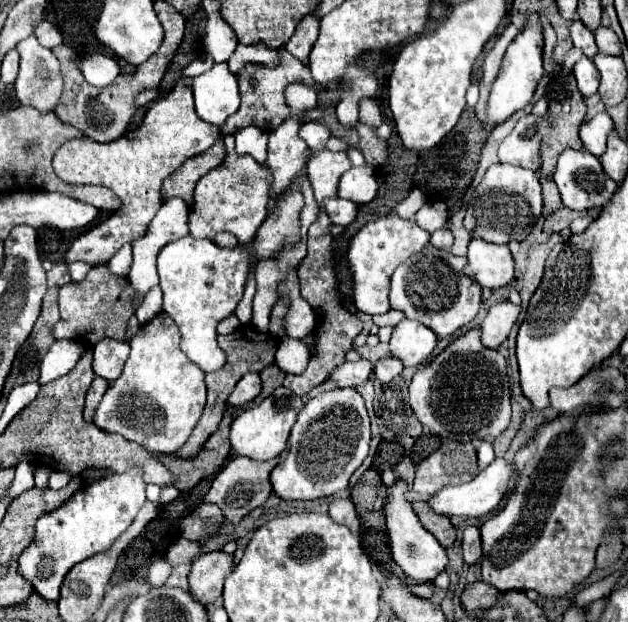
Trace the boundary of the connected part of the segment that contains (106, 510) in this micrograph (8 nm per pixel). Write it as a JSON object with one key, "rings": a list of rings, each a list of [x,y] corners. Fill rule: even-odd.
{"rings":[[[135,465],[125,473],[111,473],[95,483],[81,485],[81,489],[77,489],[67,503],[39,517],[31,545],[27,545],[27,549],[17,559],[19,573],[31,581],[33,589],[41,597],[57,601],[59,587],[67,571],[73,565],[107,551],[113,545],[113,541],[133,523],[143,503],[143,473],[141,467]]]}

